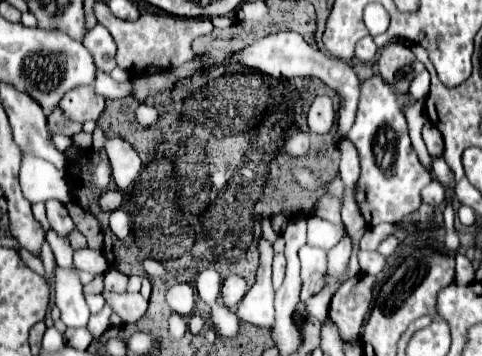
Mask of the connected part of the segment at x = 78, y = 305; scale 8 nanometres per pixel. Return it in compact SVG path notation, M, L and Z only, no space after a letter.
M76 268L54 270L54 300L60 308L60 318L66 326L86 326L90 312L82 294L82 284Z

